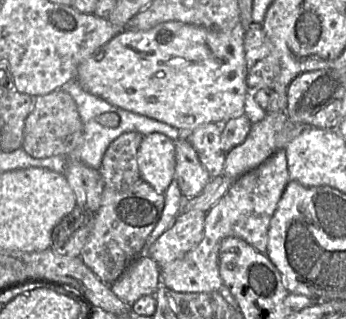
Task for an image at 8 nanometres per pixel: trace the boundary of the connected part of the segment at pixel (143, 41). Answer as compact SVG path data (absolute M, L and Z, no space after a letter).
M169 21L158 24L146 31L123 30L79 64L75 80L85 91L104 99L110 104L163 122L178 129L183 134L188 134L197 127L205 124L222 124L229 119L245 114L247 97L250 93L253 93L246 84L246 60L243 28L241 25L237 25L236 28L231 31L217 31L202 26Z

